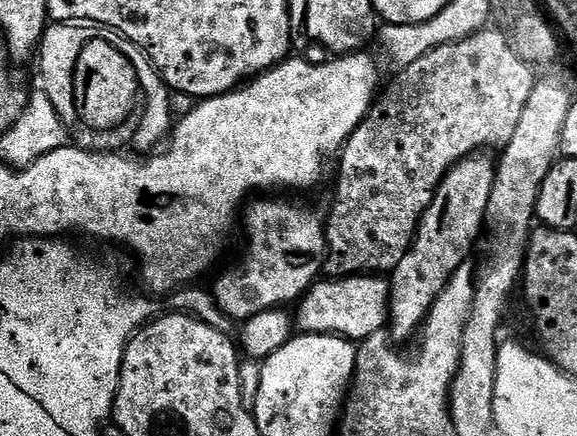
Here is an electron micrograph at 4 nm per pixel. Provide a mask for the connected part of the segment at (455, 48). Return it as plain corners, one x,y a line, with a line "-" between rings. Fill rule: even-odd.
487,28
481,30
479,34
473,34
470,38
465,38
459,42
453,42
447,46
436,48
428,52
428,56
420,56
416,64
408,64
408,68
397,71
390,83
385,83
384,89
375,97
374,105
371,106
366,118
352,132
346,145
342,147
342,153
337,159
338,162
338,187
334,190
334,203
330,206
330,219
325,219
326,228
326,248
327,256
324,263
324,270
331,278
348,278
352,274
378,274
379,272
393,272
398,267
400,260
410,250
410,245
414,243
414,235
418,233
418,224
422,221
422,215
432,204
434,193
438,191
439,184
444,180
444,176
464,158
469,158
475,152
485,151
485,146
498,146
504,148
508,140
516,133
516,127
520,124
520,116
524,112
524,104
528,104
528,96
532,96
532,88
536,81
535,71
530,63
514,51
514,43
501,29

